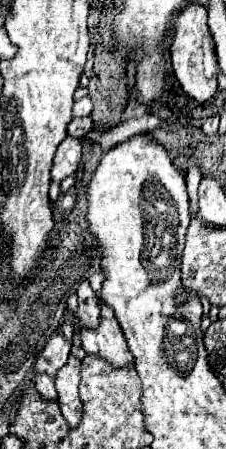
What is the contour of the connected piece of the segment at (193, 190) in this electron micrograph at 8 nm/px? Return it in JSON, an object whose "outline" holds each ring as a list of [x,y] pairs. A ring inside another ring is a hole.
{"outline":[[[198,165],[191,167],[186,177],[186,190],[190,203],[191,218],[198,212],[198,187],[202,179],[202,174]]]}

